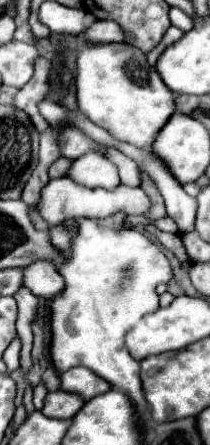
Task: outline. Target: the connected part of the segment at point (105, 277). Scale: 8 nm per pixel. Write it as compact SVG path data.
M124 214L106 220L76 218L78 236L74 238L70 260L58 266L66 280L64 292L52 300L52 360L58 372L72 366L86 366L108 380L114 388L126 392L142 412L142 422L150 428L140 364L124 346L128 330L146 314L158 310L156 286L172 280L168 258L142 232L124 224Z

